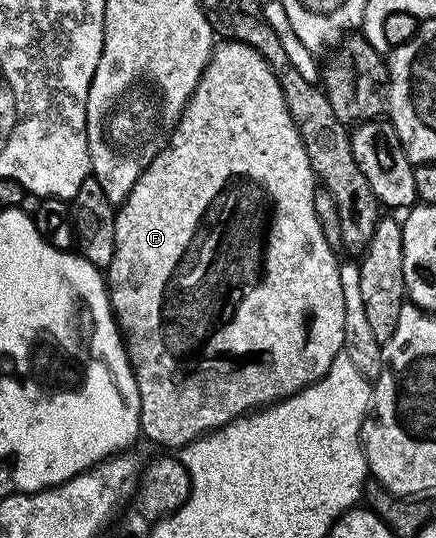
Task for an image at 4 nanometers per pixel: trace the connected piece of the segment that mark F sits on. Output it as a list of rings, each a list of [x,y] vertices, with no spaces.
[[[234,40],[218,43],[177,129],[117,213],[115,258],[107,269],[107,287],[109,300],[113,303],[113,315],[125,342],[125,353],[139,382],[141,430],[146,441],[149,439],[151,443],[158,444],[161,450],[185,448],[210,432],[218,432],[220,428],[233,424],[242,416],[268,408],[270,404],[310,388],[329,373],[331,366],[335,366],[335,358],[343,355],[347,307],[344,306],[340,282],[342,261],[337,260],[325,237],[325,228],[317,213],[317,188],[319,192],[319,181],[311,166],[307,146],[291,118],[291,110],[287,110],[283,90],[267,58],[263,58],[259,50],[251,50],[251,46]]]

